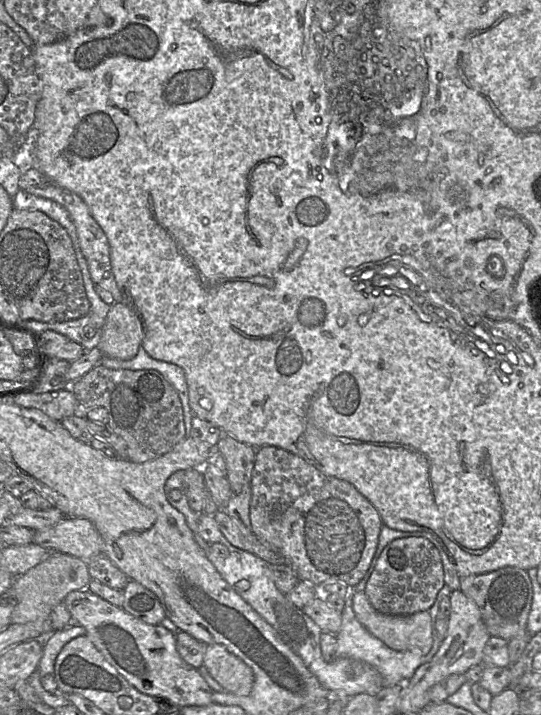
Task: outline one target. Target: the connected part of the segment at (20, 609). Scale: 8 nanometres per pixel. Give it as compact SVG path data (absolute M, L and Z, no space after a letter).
M53 554L15 578L10 589L14 591L17 605L11 614L11 623L24 624L49 619L52 609L63 602L70 592L88 590L87 587L91 580L86 560L68 554Z

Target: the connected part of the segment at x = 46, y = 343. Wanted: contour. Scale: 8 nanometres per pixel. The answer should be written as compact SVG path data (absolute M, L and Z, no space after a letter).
M51 330L40 333L38 342L41 360L55 358L71 363L85 353L84 348L80 344Z

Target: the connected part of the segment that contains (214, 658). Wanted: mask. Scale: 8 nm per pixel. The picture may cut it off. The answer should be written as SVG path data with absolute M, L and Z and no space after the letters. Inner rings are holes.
M207 645L203 665L225 691L237 696L247 696L251 692L254 683L253 670L224 646Z

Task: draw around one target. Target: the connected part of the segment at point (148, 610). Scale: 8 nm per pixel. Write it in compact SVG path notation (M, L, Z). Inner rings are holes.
M129 580L123 589L122 609L150 625L159 625L166 618L157 596L135 580Z

